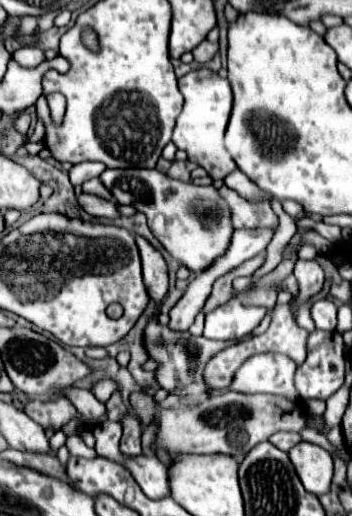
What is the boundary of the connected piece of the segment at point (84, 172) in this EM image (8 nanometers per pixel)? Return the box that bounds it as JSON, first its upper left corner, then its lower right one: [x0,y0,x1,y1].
[70,163,106,185]

